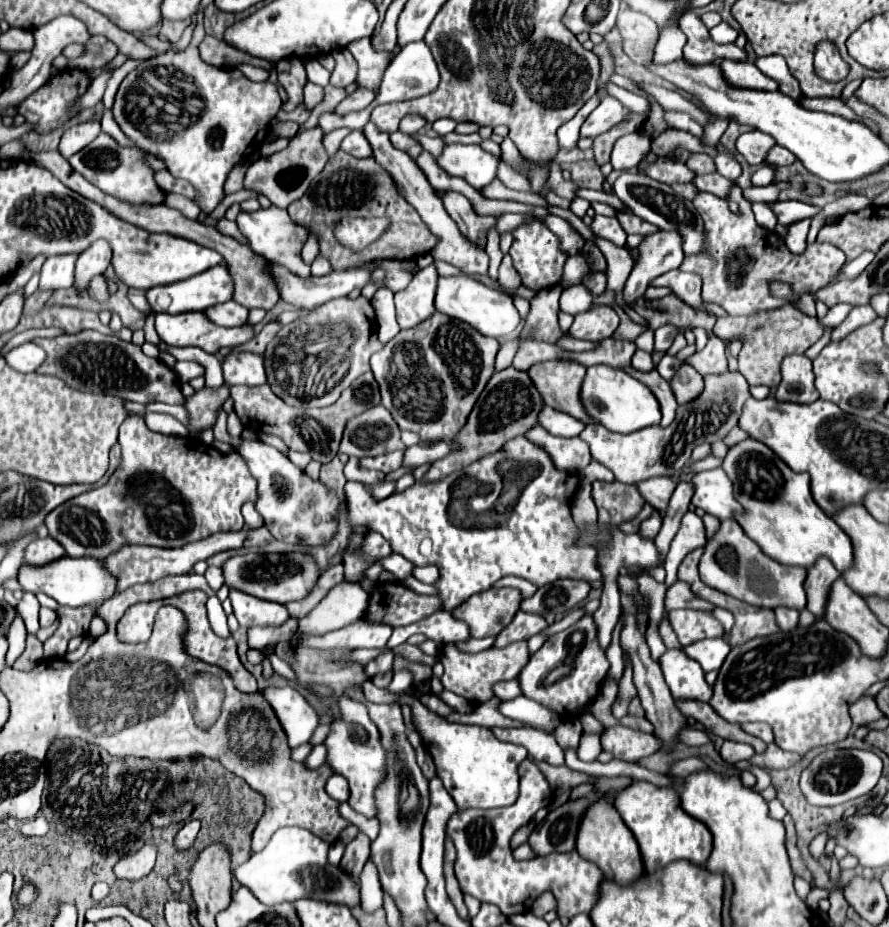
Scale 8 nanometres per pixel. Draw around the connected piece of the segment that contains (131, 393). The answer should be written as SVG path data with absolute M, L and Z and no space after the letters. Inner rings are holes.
M81 331L75 335L59 335L53 339L33 339L33 343L23 343L11 351L7 351L3 355L5 363L19 371L19 373L31 373L37 369L37 373L45 373L45 375L53 375L53 377L61 377L61 381L65 381L71 389L77 391L87 391L87 393L107 393L107 395L115 395L121 397L125 401L151 401L151 399L185 399L181 395L179 389L179 377L177 373L173 373L173 369L169 369L161 359L153 359L147 357L141 347L133 345L133 343L125 343L121 341L117 335L103 335L99 331Z

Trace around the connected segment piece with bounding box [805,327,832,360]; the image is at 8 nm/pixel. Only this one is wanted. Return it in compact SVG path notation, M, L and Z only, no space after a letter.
M825 327L822 337L813 344L813 347L809 347L809 349L807 349L805 355L811 360L815 359L821 350L831 341L831 331L832 328Z

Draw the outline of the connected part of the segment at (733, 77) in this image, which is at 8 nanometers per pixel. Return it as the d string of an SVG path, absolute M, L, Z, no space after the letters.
M723 60L720 63L725 79L735 87L745 89L763 89L763 91L779 91L779 83L767 75L763 75L749 61Z

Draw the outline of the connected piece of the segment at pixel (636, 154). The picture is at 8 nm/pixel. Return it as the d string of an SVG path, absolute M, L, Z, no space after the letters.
M631 133L615 143L611 153L611 165L615 171L635 169L649 151L651 151L651 139L641 133Z

